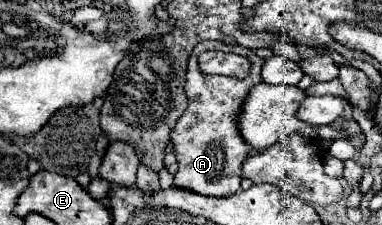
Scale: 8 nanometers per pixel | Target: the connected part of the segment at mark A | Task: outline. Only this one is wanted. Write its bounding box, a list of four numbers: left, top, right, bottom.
[171,41,263,197]

